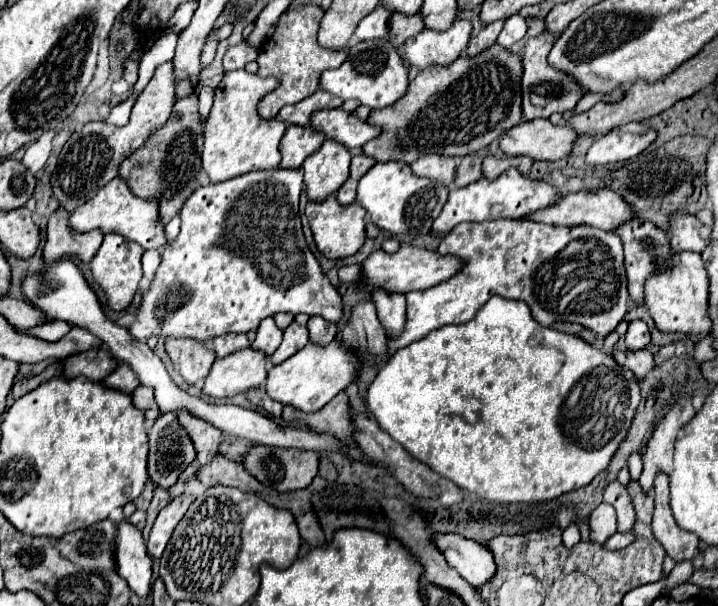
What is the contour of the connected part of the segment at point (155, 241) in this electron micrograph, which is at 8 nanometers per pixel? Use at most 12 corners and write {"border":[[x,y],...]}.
{"border":[[122,176],[70,214],[76,232],[116,232],[144,250],[166,244],[158,204]]}

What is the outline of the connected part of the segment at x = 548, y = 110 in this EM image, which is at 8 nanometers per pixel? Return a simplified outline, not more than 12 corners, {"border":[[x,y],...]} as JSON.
{"border":[[554,36],[530,38],[522,74],[522,118],[568,112],[584,96],[548,68]]}

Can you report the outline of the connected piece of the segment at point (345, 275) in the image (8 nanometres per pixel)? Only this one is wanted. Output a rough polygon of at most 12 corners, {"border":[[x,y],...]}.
{"border":[[358,264],[342,266],[338,280],[346,284],[360,280]]}

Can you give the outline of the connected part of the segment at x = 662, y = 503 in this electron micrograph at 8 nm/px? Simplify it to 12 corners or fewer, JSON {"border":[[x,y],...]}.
{"border":[[668,476],[654,480],[654,538],[676,564],[700,556],[700,540],[678,528]]}

